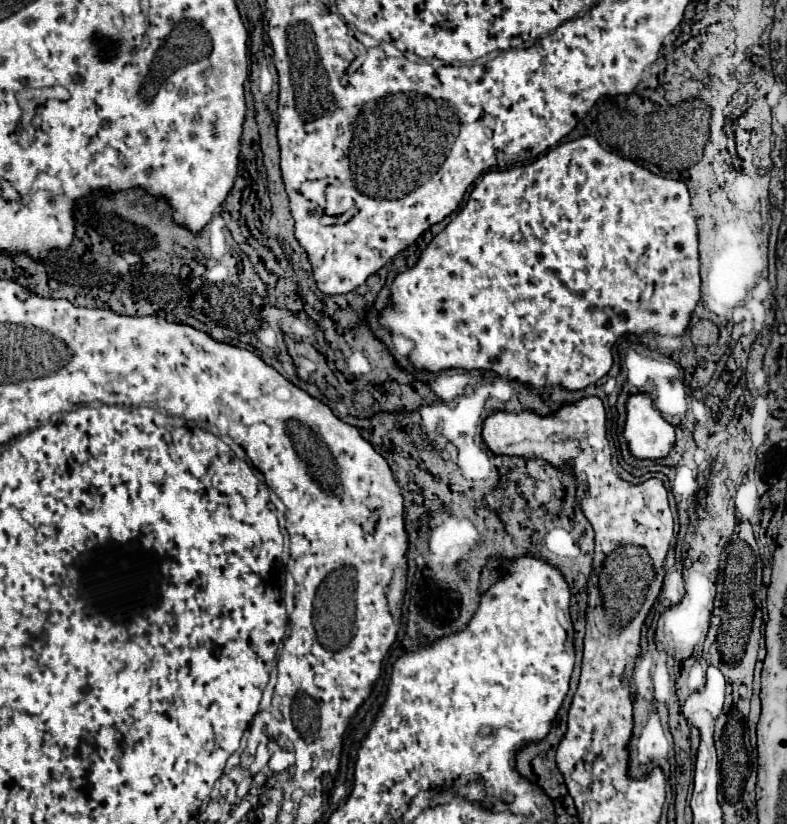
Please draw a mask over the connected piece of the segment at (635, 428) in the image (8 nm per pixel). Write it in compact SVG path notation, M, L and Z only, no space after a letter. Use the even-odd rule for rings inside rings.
M648 392L628 396L622 434L630 454L638 460L666 458L676 442L676 428L664 420Z

